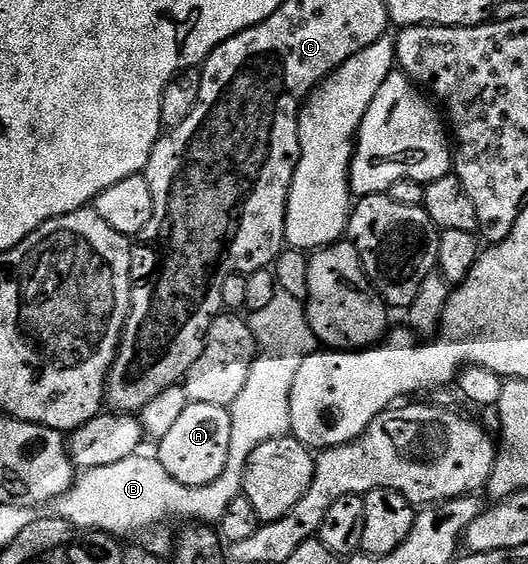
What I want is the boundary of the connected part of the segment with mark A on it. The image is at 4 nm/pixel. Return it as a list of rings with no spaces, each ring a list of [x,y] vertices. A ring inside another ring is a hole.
[[[193,401],[182,411],[176,426],[166,436],[159,438],[158,456],[162,467],[178,479],[178,483],[190,487],[202,487],[214,483],[224,473],[226,459],[230,455],[232,414],[225,406]]]

